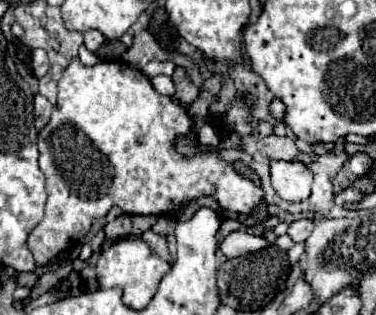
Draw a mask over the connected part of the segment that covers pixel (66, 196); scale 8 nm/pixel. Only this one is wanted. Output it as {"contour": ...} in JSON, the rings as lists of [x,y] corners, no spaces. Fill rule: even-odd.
{"contour":[[[74,58],[74,60],[70,62],[70,66],[64,70],[64,74],[62,74],[62,78],[60,78],[60,82],[58,82],[58,104],[56,104],[56,108],[54,108],[54,112],[52,112],[52,118],[50,118],[50,122],[46,124],[46,128],[40,130],[40,134],[38,134],[40,170],[42,170],[44,176],[46,176],[48,202],[46,202],[46,214],[44,214],[42,222],[28,234],[28,248],[30,248],[30,252],[34,254],[36,266],[48,264],[54,256],[58,256],[60,252],[64,252],[64,250],[70,246],[70,242],[76,242],[76,240],[80,240],[82,236],[86,236],[88,230],[90,230],[90,226],[92,226],[92,222],[98,220],[98,218],[104,218],[112,206],[120,206],[126,214],[138,214],[138,216],[168,216],[168,218],[178,220],[178,216],[182,214],[184,206],[190,204],[190,202],[196,200],[196,198],[202,198],[202,196],[214,198],[214,200],[220,204],[222,210],[238,212],[238,214],[244,214],[244,216],[250,214],[250,212],[264,200],[264,190],[262,190],[260,186],[256,186],[252,180],[248,180],[248,178],[244,178],[242,174],[238,174],[238,172],[232,168],[232,164],[228,164],[212,146],[198,144],[200,152],[196,152],[196,154],[192,154],[192,156],[182,156],[182,154],[178,154],[176,148],[174,148],[174,142],[176,142],[176,138],[180,138],[180,136],[188,136],[190,140],[196,140],[194,120],[190,118],[188,110],[186,110],[182,104],[178,104],[176,100],[172,100],[170,96],[158,94],[158,92],[152,88],[148,76],[144,76],[140,70],[130,68],[130,66],[124,64],[124,62],[100,62],[100,64],[96,64],[96,66],[82,66],[82,64],[78,62],[78,58]]]}

